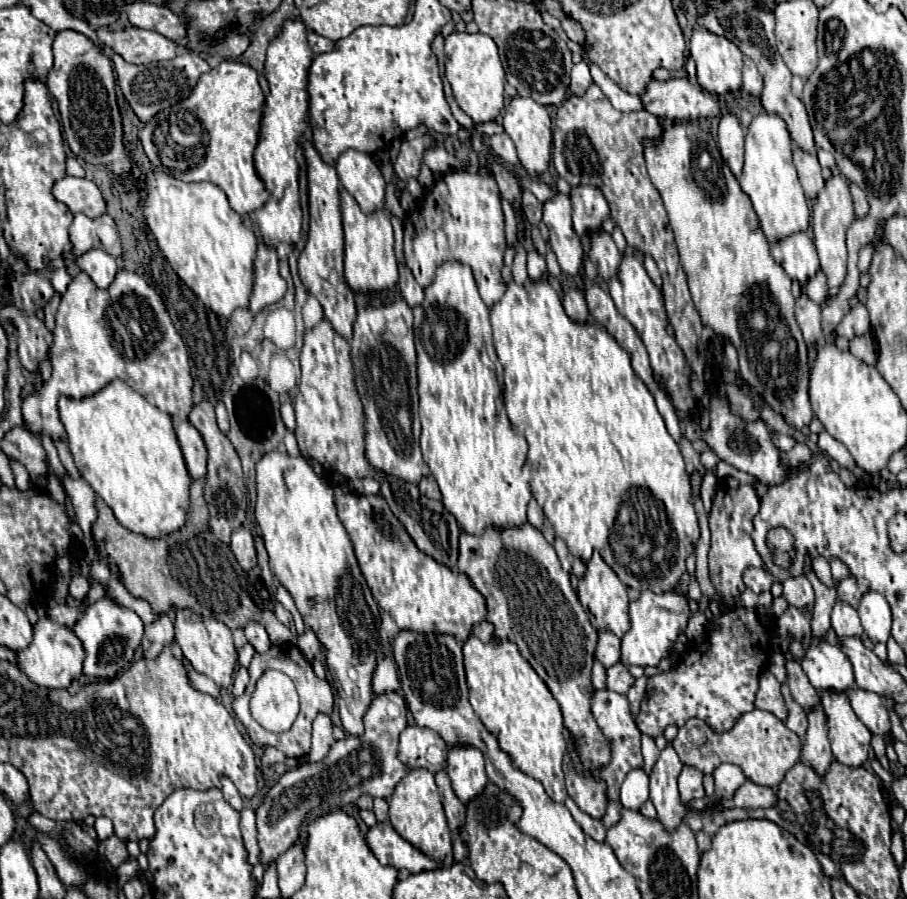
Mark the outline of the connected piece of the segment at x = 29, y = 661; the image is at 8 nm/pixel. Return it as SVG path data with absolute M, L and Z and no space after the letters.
M34 603L32 607L38 615L38 621L34 627L34 641L30 643L30 647L16 651L16 665L36 685L42 685L46 689L66 689L66 687L70 687L70 683L74 679L78 679L82 675L82 659L84 659L82 643L70 631L70 627L50 621L44 603Z

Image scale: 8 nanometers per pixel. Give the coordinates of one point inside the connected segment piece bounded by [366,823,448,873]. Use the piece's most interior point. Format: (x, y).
(390, 849)

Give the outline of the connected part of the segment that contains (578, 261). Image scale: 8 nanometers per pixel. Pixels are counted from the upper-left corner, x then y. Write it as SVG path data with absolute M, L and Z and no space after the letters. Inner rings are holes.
M558 193L552 201L544 203L544 215L542 221L550 229L550 247L558 257L558 263L562 271L570 277L578 275L582 263L584 263L584 251L578 235L572 229L570 221L572 213L572 201L570 195Z

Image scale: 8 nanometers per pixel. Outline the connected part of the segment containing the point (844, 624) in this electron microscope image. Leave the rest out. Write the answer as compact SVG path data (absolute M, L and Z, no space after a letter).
M836 601L834 611L832 611L832 629L840 637L862 635L862 625L860 625L860 619L858 619L858 611L846 601Z

